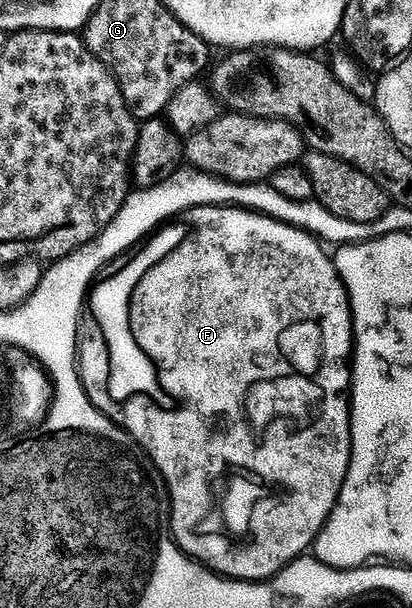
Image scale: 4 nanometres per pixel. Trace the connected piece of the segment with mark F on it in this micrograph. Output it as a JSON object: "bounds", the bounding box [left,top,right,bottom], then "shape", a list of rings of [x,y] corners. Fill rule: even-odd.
{"bounds":[109,201,354,583],"shape":[[[236,201],[236,203],[235,203],[235,204],[234,204],[234,206],[233,206],[233,205],[196,205],[196,206],[193,206],[193,205],[191,205],[191,204],[189,204],[189,205],[186,205],[186,206],[183,206],[183,207],[182,207],[182,209],[175,209],[175,211],[173,211],[173,212],[172,212],[172,213],[168,213],[168,214],[167,214],[167,215],[165,215],[165,216],[164,216],[164,217],[162,217],[162,218],[161,218],[161,220],[157,220],[157,221],[155,221],[155,223],[154,223],[154,225],[176,225],[176,227],[182,227],[182,225],[188,225],[188,239],[186,239],[186,241],[184,241],[184,245],[182,245],[182,247],[178,247],[178,249],[176,249],[176,253],[174,253],[174,255],[172,255],[172,257],[170,257],[170,259],[168,259],[168,261],[164,261],[164,263],[160,263],[160,265],[159,265],[159,266],[157,266],[157,267],[152,267],[152,268],[151,268],[151,269],[150,269],[150,268],[148,268],[148,261],[150,261],[150,259],[148,259],[148,257],[150,257],[150,253],[148,253],[148,255],[146,255],[146,259],[144,259],[144,255],[142,255],[142,257],[140,257],[140,263],[136,263],[136,265],[128,265],[128,267],[126,267],[126,268],[122,268],[122,267],[117,267],[117,269],[115,269],[115,268],[113,268],[113,267],[111,267],[111,268],[109,268],[109,273],[110,273],[110,275],[117,275],[117,277],[120,277],[120,279],[126,279],[126,285],[132,285],[132,289],[130,289],[130,295],[128,295],[128,303],[126,303],[126,321],[128,321],[128,331],[130,331],[130,337],[132,337],[132,341],[134,341],[134,345],[136,345],[136,347],[138,347],[138,351],[140,351],[140,353],[142,353],[142,355],[144,355],[144,357],[146,357],[146,361],[148,361],[148,365],[150,365],[150,369],[152,369],[152,375],[154,375],[154,383],[156,383],[156,389],[158,389],[158,395],[154,395],[154,393],[150,393],[150,391],[146,391],[146,393],[144,393],[144,397],[142,397],[142,403],[140,403],[140,405],[138,405],[138,407],[136,407],[136,409],[134,409],[134,411],[132,411],[132,413],[128,413],[128,419],[126,419],[126,421],[125,421],[125,423],[124,423],[124,424],[122,424],[122,428],[123,428],[123,429],[125,429],[125,430],[126,430],[126,432],[127,432],[127,433],[129,433],[129,434],[130,434],[130,436],[131,436],[131,437],[133,437],[133,438],[134,438],[134,440],[135,440],[135,441],[137,441],[137,443],[138,443],[138,445],[139,445],[139,446],[140,446],[140,448],[142,448],[142,449],[143,449],[143,450],[144,450],[144,451],[145,451],[145,453],[147,453],[147,455],[148,455],[148,456],[150,456],[150,457],[151,457],[151,459],[153,459],[153,461],[154,461],[154,466],[155,466],[155,467],[157,467],[157,469],[158,469],[158,470],[159,470],[159,471],[160,471],[160,472],[161,472],[161,473],[162,473],[162,478],[164,478],[164,479],[165,479],[165,480],[166,480],[166,489],[167,489],[167,490],[168,490],[168,491],[172,491],[172,494],[173,494],[173,498],[172,498],[172,520],[173,520],[173,534],[172,534],[172,536],[173,536],[173,538],[174,538],[174,540],[175,540],[175,541],[177,541],[177,543],[178,543],[178,545],[179,545],[179,546],[180,546],[180,548],[181,548],[181,549],[182,549],[182,552],[183,552],[183,553],[185,553],[185,554],[186,554],[186,556],[187,556],[187,557],[189,557],[189,558],[191,558],[191,559],[193,559],[193,560],[195,560],[195,561],[197,561],[197,562],[199,562],[199,563],[201,563],[201,564],[203,564],[203,565],[205,565],[205,566],[206,566],[206,568],[207,568],[207,569],[209,569],[209,570],[211,570],[211,571],[213,571],[213,572],[215,572],[215,573],[217,573],[217,574],[219,574],[219,575],[221,575],[221,576],[223,576],[223,577],[225,577],[225,578],[227,578],[227,579],[233,579],[233,580],[236,580],[236,581],[253,581],[253,582],[255,582],[255,583],[257,583],[257,582],[260,582],[260,581],[269,581],[269,580],[270,580],[270,578],[271,578],[271,577],[273,577],[273,576],[274,576],[274,574],[276,574],[276,573],[278,573],[278,572],[279,572],[279,571],[281,571],[281,570],[282,570],[282,569],[283,569],[283,568],[284,568],[284,566],[286,566],[286,565],[290,565],[290,564],[291,564],[291,563],[292,563],[292,562],[293,562],[293,561],[294,561],[294,560],[295,560],[295,559],[296,559],[296,558],[298,558],[298,557],[301,557],[301,556],[303,556],[303,554],[305,554],[305,553],[306,553],[306,552],[307,552],[307,550],[309,550],[309,549],[306,549],[306,548],[308,548],[308,547],[309,547],[309,545],[310,545],[310,548],[311,548],[311,546],[313,546],[313,545],[314,545],[314,544],[315,544],[315,542],[317,542],[317,540],[318,540],[318,533],[319,533],[319,532],[320,532],[320,531],[321,531],[321,530],[322,530],[322,529],[323,529],[323,528],[324,528],[324,527],[325,527],[325,525],[326,525],[326,521],[327,521],[327,519],[329,519],[329,518],[330,518],[330,516],[331,516],[331,515],[332,515],[332,511],[333,511],[333,510],[334,510],[334,508],[335,508],[335,507],[336,507],[336,503],[337,503],[337,502],[338,502],[338,496],[339,496],[339,495],[340,495],[340,491],[341,491],[341,490],[342,490],[342,488],[343,488],[343,487],[344,487],[344,479],[345,479],[345,478],[346,478],[346,476],[347,476],[347,475],[348,475],[348,467],[349,467],[349,466],[350,466],[350,395],[351,395],[351,392],[352,392],[352,354],[353,354],[353,351],[354,351],[354,322],[353,322],[353,320],[352,320],[352,318],[351,318],[351,316],[350,316],[350,297],[349,297],[349,296],[348,296],[348,294],[346,294],[346,284],[344,284],[344,282],[343,282],[343,281],[342,281],[342,277],[341,277],[341,276],[340,276],[340,274],[339,274],[339,273],[338,273],[338,268],[336,268],[336,266],[334,266],[334,263],[333,263],[333,260],[332,260],[332,257],[331,257],[331,254],[330,254],[330,253],[329,253],[329,252],[328,252],[328,253],[327,253],[327,254],[326,254],[326,253],[325,253],[325,251],[324,251],[324,250],[322,250],[322,248],[324,248],[324,245],[323,245],[323,242],[322,242],[322,241],[321,241],[321,240],[319,240],[319,238],[317,238],[317,237],[315,237],[315,236],[314,236],[314,234],[313,234],[313,233],[308,233],[308,232],[306,232],[306,230],[304,230],[304,229],[298,229],[298,228],[296,228],[296,226],[295,226],[295,225],[289,225],[289,224],[288,224],[288,223],[284,223],[284,222],[283,222],[283,221],[278,221],[278,220],[277,220],[277,219],[276,219],[276,215],[271,215],[271,214],[270,214],[270,211],[266,211],[266,209],[260,209],[260,207],[254,207],[254,205],[247,205],[247,204],[246,204],[246,203],[245,203],[245,202],[243,202],[243,201]],[[204,425],[208,425],[208,427],[210,427],[210,425],[220,425],[220,429],[222,429],[222,433],[226,433],[226,437],[224,437],[224,439],[222,439],[222,441],[216,441],[216,443],[212,443],[212,445],[216,445],[216,447],[212,447],[212,449],[216,449],[216,451],[224,451],[224,453],[216,453],[216,455],[212,455],[212,451],[210,451],[210,453],[208,453],[208,435],[206,435],[206,431],[204,431]],[[218,455],[222,455],[222,457],[230,457],[230,461],[218,461],[218,459],[216,459],[216,461],[214,461],[214,457],[218,457]],[[212,471],[222,471],[222,479],[224,479],[224,485],[226,485],[226,501],[230,501],[230,507],[232,507],[232,509],[230,509],[230,511],[234,511],[234,515],[230,515],[230,519],[228,519],[228,537],[226,537],[226,539],[224,539],[224,541],[222,541],[222,543],[220,543],[220,517],[218,517],[218,519],[216,519],[216,521],[214,521],[214,523],[210,523],[210,525],[208,525],[208,527],[206,527],[206,529],[204,529],[204,537],[196,537],[196,533],[192,533],[192,529],[194,529],[194,525],[196,525],[196,523],[198,523],[198,521],[200,521],[200,517],[202,517],[202,515],[204,515],[204,513],[206,513],[206,507],[208,507],[208,491],[206,491],[206,487],[208,487],[208,481],[210,481],[210,477],[208,477],[208,475],[210,475],[210,473],[212,473]],[[238,481],[246,481],[246,483],[248,483],[248,485],[250,485],[250,487],[254,487],[254,491],[238,491],[238,493],[240,493],[240,499],[238,499],[238,501],[236,501],[236,499],[234,499],[234,497],[230,497],[230,495],[234,495],[234,493],[232,493],[232,491],[234,491],[234,487],[236,487],[236,485],[238,485]],[[248,493],[254,493],[254,495],[256,495],[256,497],[254,497],[254,501],[252,501],[252,499],[250,499],[250,501],[248,501],[248,505],[250,505],[250,519],[246,519],[246,515],[248,515],[248,509],[244,509],[244,499],[242,499],[242,497],[244,497],[244,495],[248,495]],[[238,505],[240,505],[240,507],[242,507],[242,509],[240,509],[240,513],[242,513],[242,515],[244,515],[244,517],[242,517],[242,521],[248,521],[248,551],[242,551],[242,529],[236,529],[236,527],[238,527],[238,525],[236,525],[236,523],[238,523]]]}

